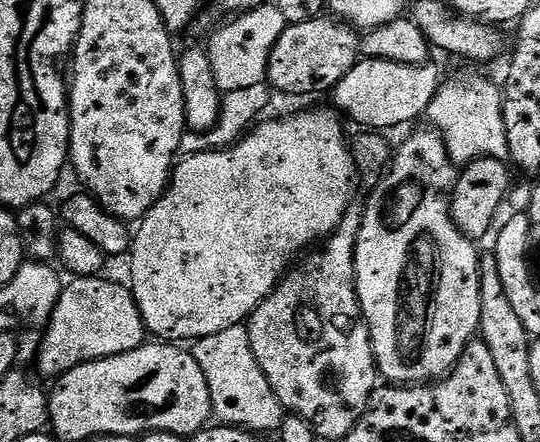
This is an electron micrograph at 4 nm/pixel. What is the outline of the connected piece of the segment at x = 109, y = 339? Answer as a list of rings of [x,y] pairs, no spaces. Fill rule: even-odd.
[[[80,276],[63,287],[49,323],[45,325],[42,345],[38,348],[39,377],[57,378],[90,360],[112,358],[147,343],[148,333],[134,293],[125,283],[102,279]]]

